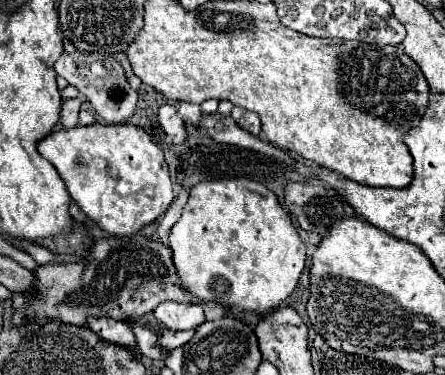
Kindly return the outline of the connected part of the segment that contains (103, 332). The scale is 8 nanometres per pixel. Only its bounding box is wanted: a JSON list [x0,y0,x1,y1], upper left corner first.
[87,319,139,353]

